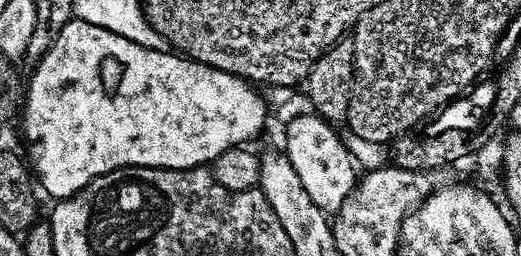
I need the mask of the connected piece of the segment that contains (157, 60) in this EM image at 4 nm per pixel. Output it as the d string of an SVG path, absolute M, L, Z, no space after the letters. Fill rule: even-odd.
M72 18L67 25L63 25L63 33L47 49L45 56L32 68L33 76L28 76L27 90L23 95L23 116L25 115L25 143L29 146L28 162L31 164L32 174L39 184L40 190L53 195L54 200L66 199L83 189L95 177L111 173L120 167L166 167L182 171L188 167L204 167L212 164L219 153L232 147L248 144L265 127L265 103L256 86L250 85L238 75L220 71L197 63L194 59L186 59L180 53L172 50L156 51L143 45L135 45L135 41L127 41L127 37L111 33L99 25L91 25L79 18Z

